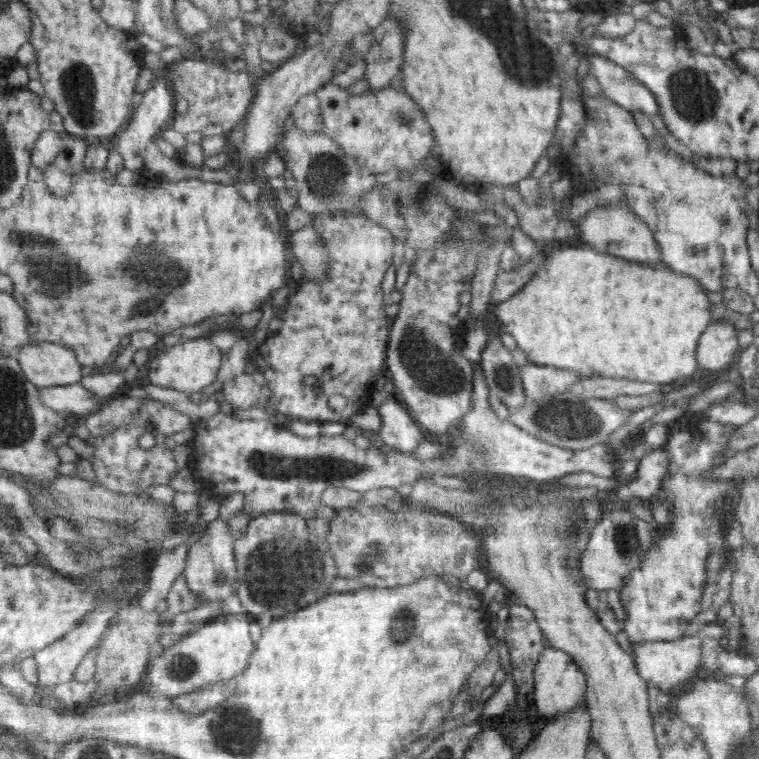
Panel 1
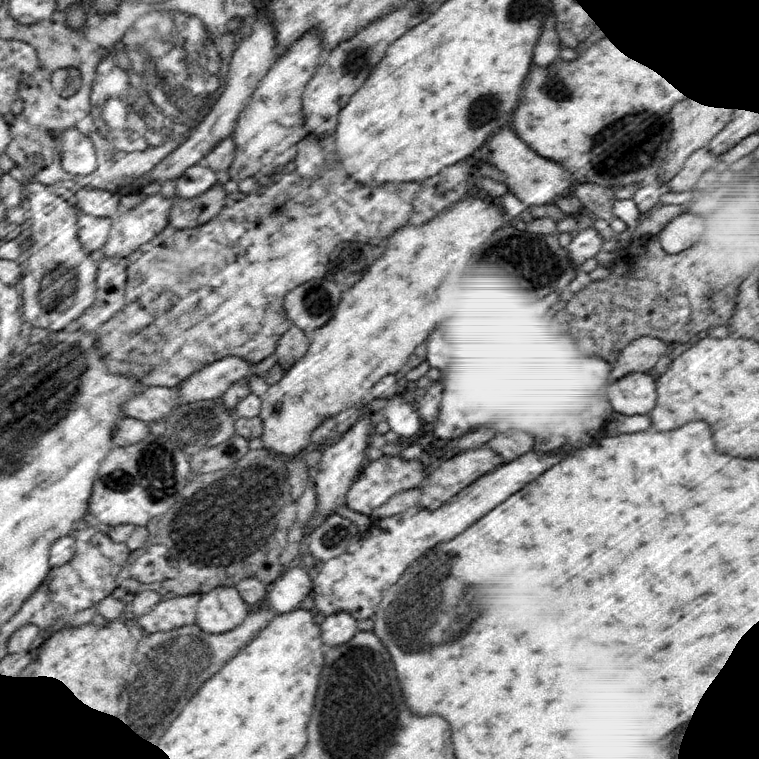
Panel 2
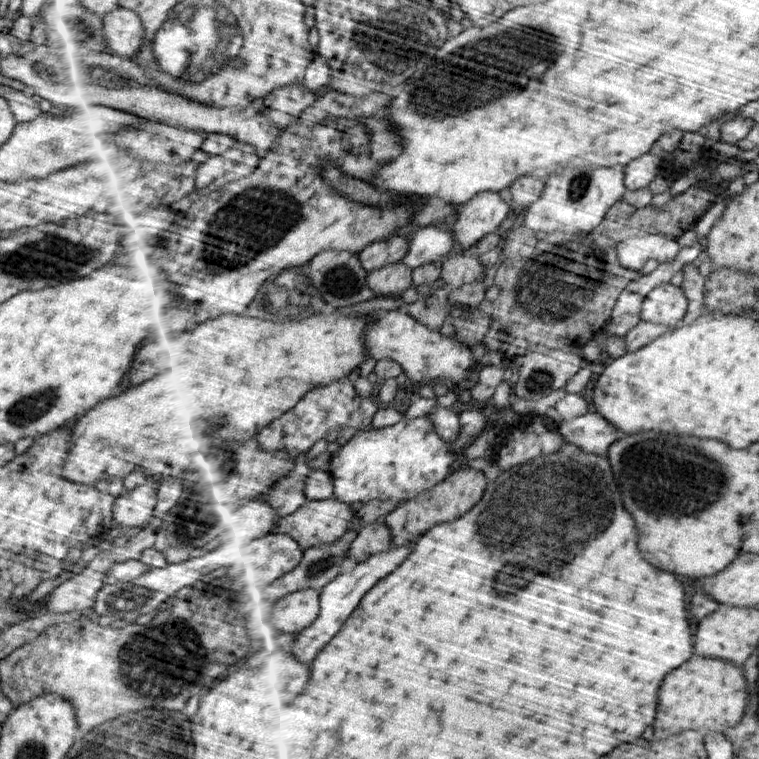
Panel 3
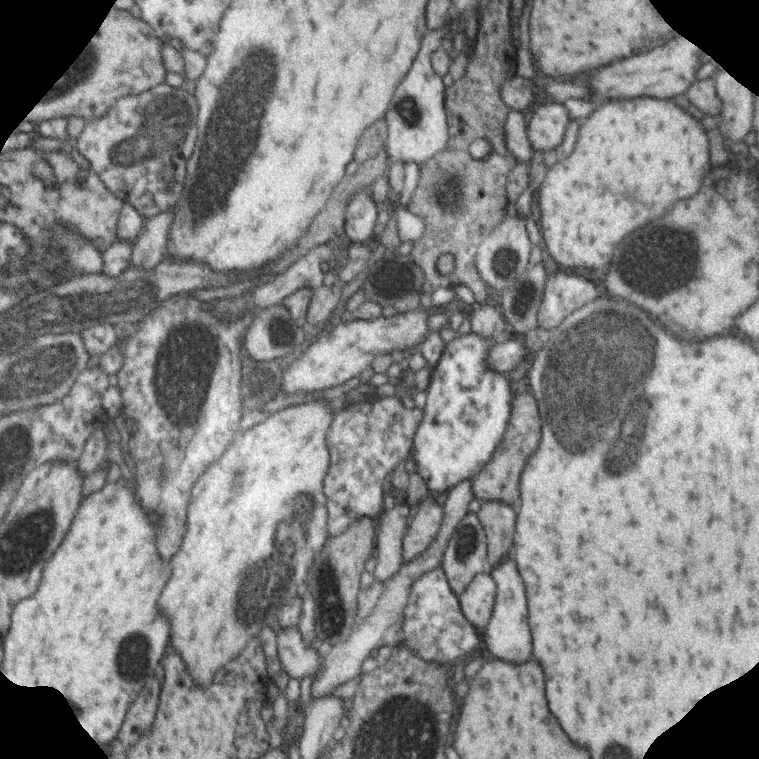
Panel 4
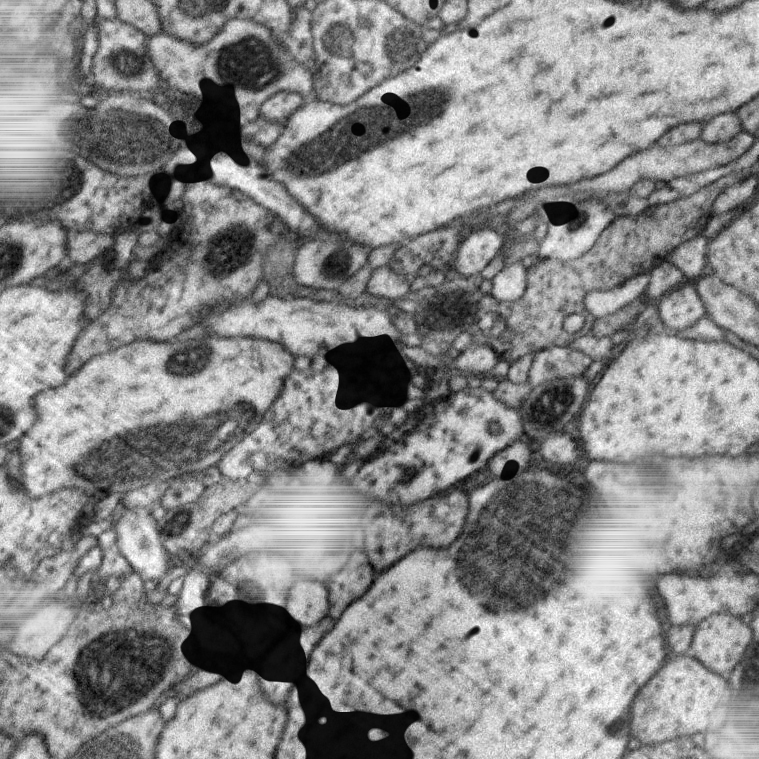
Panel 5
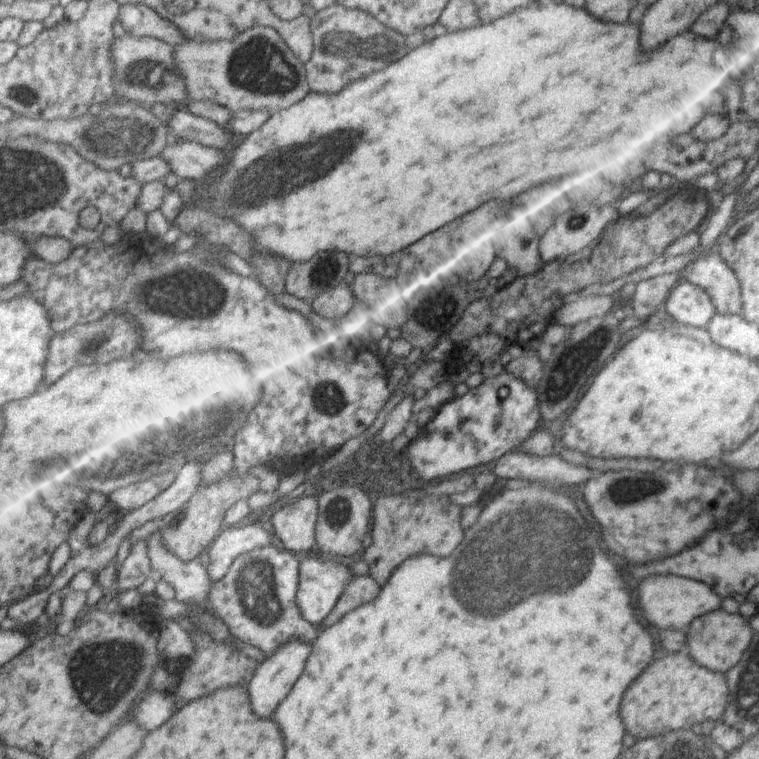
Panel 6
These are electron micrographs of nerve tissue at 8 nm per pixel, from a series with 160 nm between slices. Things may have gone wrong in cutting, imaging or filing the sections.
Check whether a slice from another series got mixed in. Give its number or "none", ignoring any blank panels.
1

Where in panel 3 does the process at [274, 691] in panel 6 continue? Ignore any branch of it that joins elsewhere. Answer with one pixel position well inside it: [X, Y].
[338, 600]

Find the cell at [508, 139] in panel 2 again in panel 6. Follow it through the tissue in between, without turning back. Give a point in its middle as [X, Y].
[192, 582]

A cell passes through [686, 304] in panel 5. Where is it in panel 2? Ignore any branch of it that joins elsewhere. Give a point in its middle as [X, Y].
[221, 610]

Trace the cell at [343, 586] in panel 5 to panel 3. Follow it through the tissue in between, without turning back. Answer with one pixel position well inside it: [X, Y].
[377, 539]

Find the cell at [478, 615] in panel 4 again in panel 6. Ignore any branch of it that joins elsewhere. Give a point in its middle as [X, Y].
[321, 582]

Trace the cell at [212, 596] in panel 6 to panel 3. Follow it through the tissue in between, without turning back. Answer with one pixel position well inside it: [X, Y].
[267, 559]

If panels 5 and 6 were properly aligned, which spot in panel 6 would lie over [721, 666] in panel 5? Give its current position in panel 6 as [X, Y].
[727, 662]

